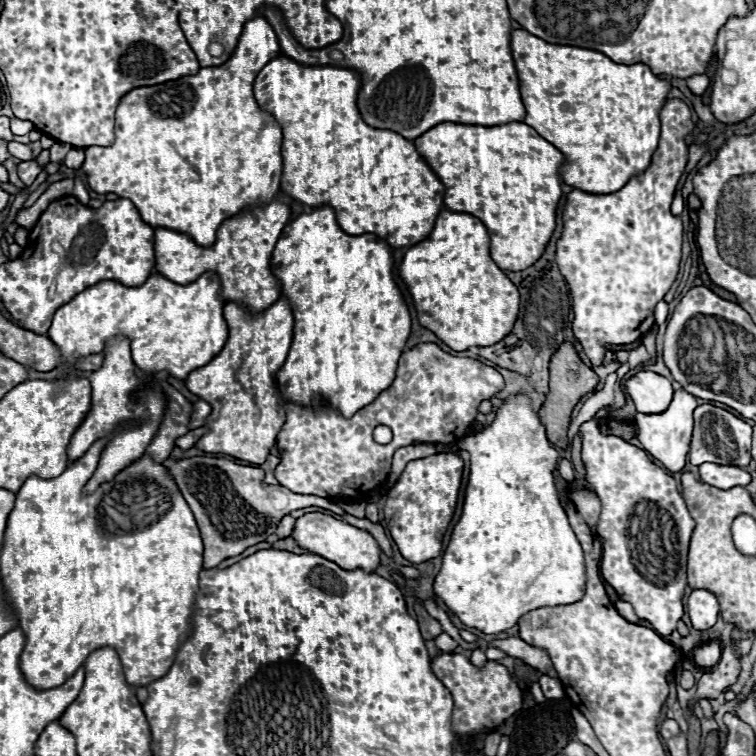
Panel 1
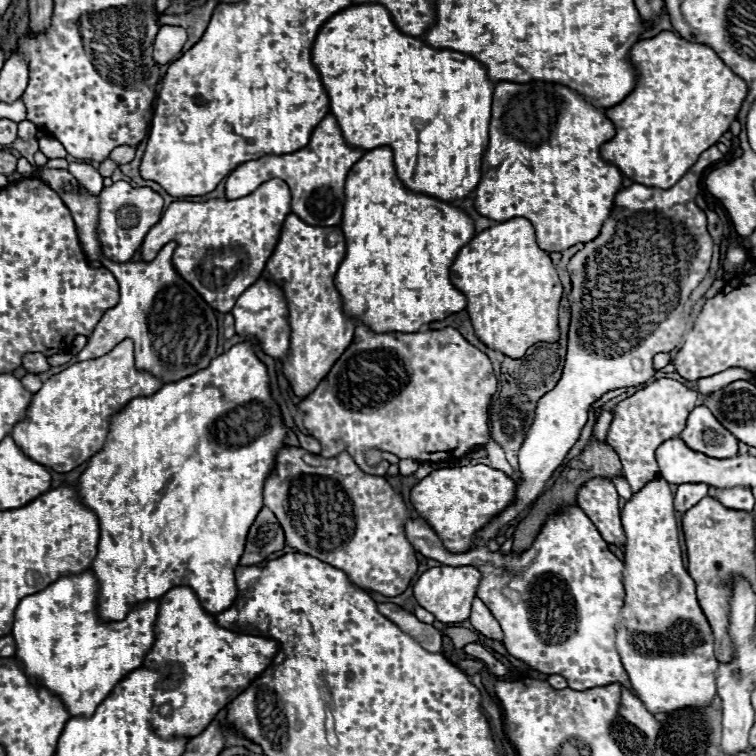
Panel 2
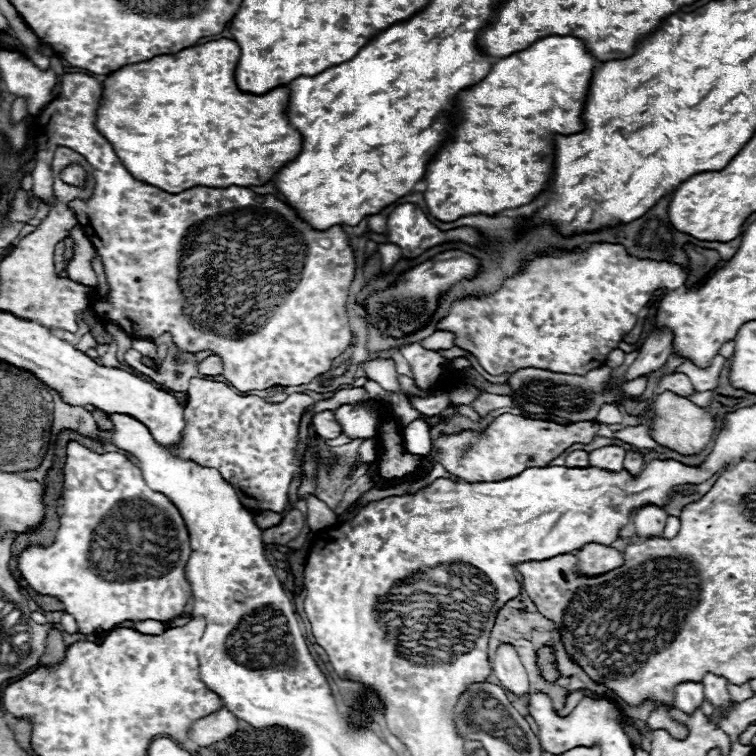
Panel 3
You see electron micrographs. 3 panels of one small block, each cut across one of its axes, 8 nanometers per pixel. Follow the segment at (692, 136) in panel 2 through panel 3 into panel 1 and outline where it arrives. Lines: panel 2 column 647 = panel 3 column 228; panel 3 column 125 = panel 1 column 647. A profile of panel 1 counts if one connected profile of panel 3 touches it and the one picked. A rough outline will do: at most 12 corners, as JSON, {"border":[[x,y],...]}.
{"border":[[514,30],[524,124],[592,194],[648,168],[646,64]]}

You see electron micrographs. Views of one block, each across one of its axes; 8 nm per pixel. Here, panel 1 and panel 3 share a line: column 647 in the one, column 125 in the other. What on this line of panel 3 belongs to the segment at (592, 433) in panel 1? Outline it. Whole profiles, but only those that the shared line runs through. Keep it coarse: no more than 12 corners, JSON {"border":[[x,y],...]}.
{"border":[[66,446],[24,580],[84,634],[166,622],[190,536],[126,452]]}

